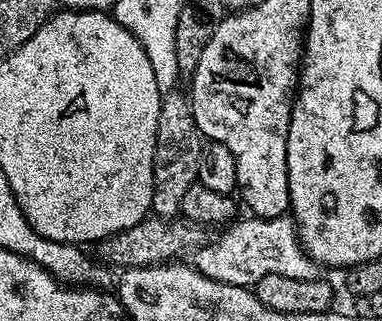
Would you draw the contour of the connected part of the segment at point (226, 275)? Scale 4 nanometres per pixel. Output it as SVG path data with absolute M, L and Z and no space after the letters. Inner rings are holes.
M245 216L228 225L217 242L206 241L205 245L192 251L191 265L211 280L223 284L256 287L263 276L278 274L291 276L291 280L311 280L318 277L319 266L301 247L301 237L297 235L297 223L292 217L259 218Z

